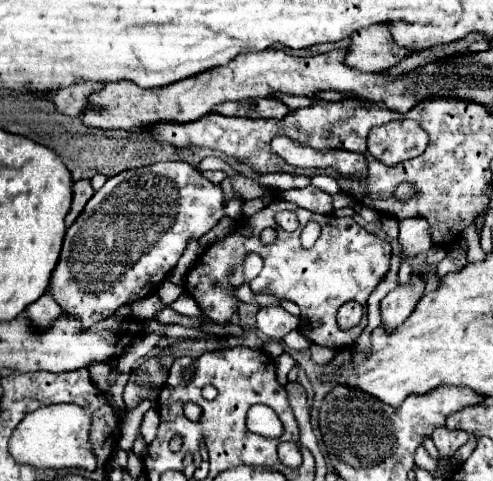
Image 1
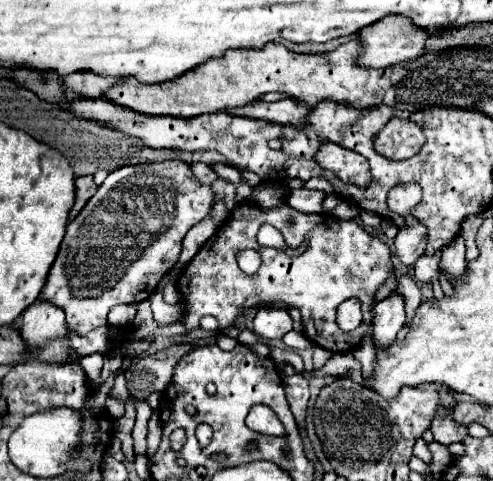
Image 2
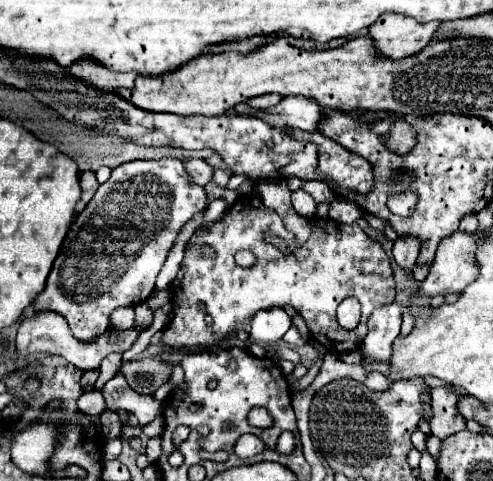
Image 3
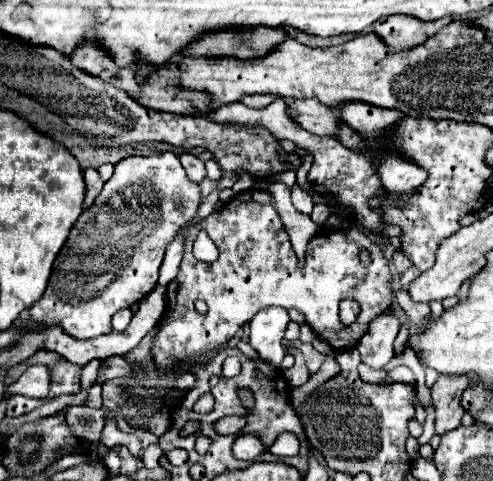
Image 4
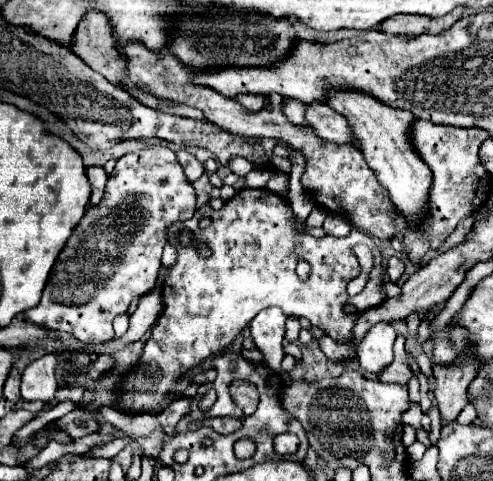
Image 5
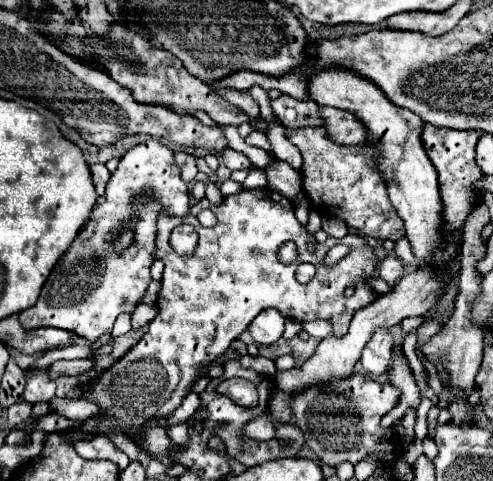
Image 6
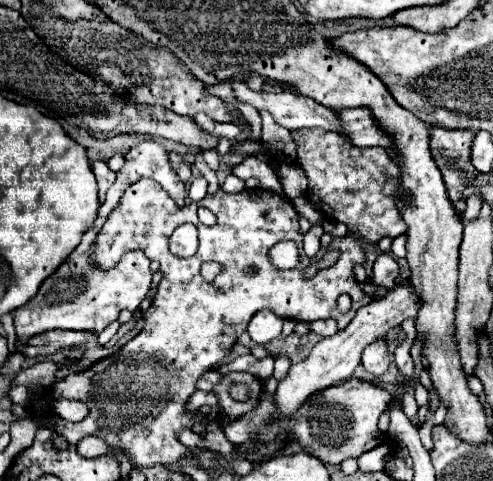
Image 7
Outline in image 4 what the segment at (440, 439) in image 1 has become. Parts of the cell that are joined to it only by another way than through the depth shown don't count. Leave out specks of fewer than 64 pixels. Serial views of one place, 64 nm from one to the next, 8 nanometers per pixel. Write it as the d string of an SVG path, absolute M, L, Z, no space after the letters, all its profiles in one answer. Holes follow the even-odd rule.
M440 374L432 386L432 404L436 410L436 432L444 434L460 426L462 418L462 392L470 386L470 376L446 376Z

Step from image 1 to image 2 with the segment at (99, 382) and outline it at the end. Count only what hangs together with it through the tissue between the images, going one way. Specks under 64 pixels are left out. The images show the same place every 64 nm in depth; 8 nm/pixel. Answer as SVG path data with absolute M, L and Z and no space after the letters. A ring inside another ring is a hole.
M94 352L94 354L86 354L86 356L76 356L74 358L84 370L86 374L94 380L94 382L100 382L100 370L102 370L102 354L100 352Z

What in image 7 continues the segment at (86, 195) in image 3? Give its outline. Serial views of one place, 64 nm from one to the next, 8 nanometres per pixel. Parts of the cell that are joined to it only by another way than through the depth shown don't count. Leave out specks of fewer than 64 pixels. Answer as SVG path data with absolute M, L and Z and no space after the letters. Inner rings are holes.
M94 162L92 172L96 174L96 180L98 180L98 198L100 198L100 202L104 202L106 190L114 184L116 174L110 170L110 166L106 162Z

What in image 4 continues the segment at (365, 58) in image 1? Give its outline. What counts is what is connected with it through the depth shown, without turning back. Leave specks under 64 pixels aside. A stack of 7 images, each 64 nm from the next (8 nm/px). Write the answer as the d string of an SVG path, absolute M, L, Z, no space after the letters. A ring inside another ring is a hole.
M386 16L380 18L374 24L374 32L392 48L396 50L404 50L404 48L412 48L420 42L424 42L426 38L434 36L440 28L448 26L454 20L454 16L444 16L440 20L434 22L426 22L426 20L416 20L414 16Z

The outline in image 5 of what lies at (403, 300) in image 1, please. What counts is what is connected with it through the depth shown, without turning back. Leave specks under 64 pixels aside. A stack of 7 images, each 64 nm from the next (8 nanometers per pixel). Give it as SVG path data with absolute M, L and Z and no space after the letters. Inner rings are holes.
M376 324L370 328L364 344L360 344L358 362L370 374L380 374L392 362L392 344L396 340L396 332L390 324Z

